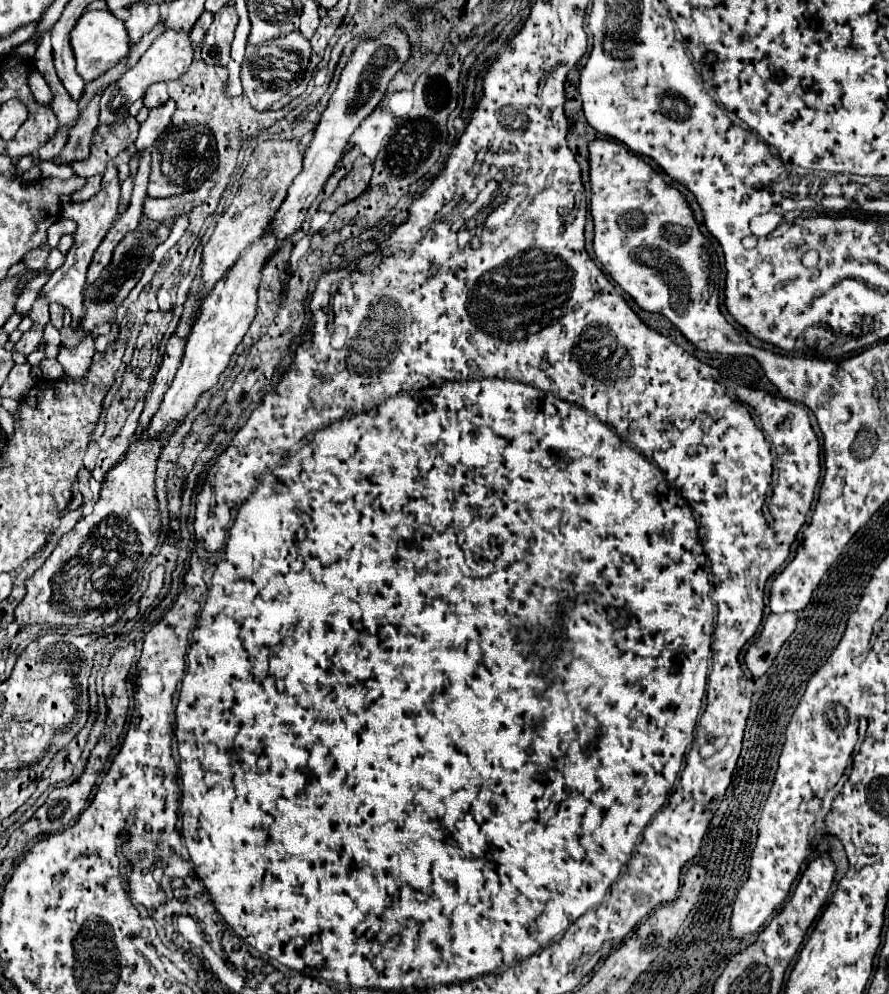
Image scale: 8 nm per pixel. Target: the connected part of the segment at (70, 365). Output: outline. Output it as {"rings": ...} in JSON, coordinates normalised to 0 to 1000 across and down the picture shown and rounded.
{"rings":[[[100,338],[100,342],[96,342],[96,346],[91,346],[91,350],[87,350],[84,354],[73,354],[73,350],[69,350],[66,354],[66,364],[73,368],[73,376],[82,382],[89,382],[98,376],[98,372],[105,366],[105,358],[107,358],[107,344],[105,338]]]}

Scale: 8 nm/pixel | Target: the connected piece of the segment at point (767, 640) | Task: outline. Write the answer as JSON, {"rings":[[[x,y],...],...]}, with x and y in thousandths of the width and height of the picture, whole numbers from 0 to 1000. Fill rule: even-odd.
{"rings":[[[892,616],[865,618],[854,642],[843,650],[838,658],[838,668],[849,682],[858,680],[867,672],[879,650],[892,638],[894,628],[897,628],[897,618]]]}

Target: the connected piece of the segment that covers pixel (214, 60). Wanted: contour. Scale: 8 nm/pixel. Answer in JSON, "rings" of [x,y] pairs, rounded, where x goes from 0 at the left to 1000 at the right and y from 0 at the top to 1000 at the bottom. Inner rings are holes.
{"rings":[[[251,6],[244,14],[240,24],[235,26],[231,38],[228,38],[228,60],[233,64],[246,64],[255,66],[258,54],[260,54],[260,42],[262,42],[262,32],[267,28],[269,16],[264,12],[264,6]]]}

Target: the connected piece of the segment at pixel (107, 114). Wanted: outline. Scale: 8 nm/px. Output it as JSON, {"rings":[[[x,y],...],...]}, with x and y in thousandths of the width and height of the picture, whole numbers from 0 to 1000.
{"rings":[[[188,30],[183,36],[174,38],[170,48],[159,56],[159,60],[147,68],[143,70],[129,85],[125,85],[116,97],[114,97],[114,103],[111,103],[111,109],[114,109],[114,117],[111,117],[111,127],[116,125],[129,125],[129,123],[136,123],[145,117],[145,107],[152,103],[152,101],[161,101],[165,89],[174,82],[188,82],[188,80],[199,80],[204,78],[210,68],[215,66],[217,62],[217,46],[213,42],[213,36],[208,32],[197,32],[197,30]]]}

